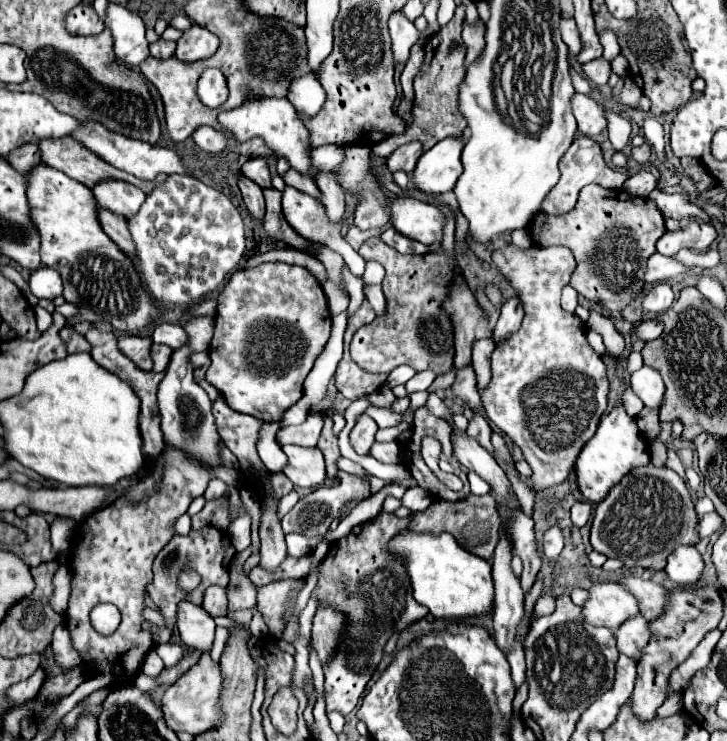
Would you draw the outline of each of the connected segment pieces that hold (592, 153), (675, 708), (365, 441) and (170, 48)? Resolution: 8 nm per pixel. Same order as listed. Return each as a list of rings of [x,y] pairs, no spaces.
[[[575,136],[573,144],[569,146],[569,150],[559,160],[559,170],[561,170],[561,178],[555,184],[555,188],[547,194],[547,198],[541,204],[539,212],[545,212],[545,214],[565,214],[565,212],[575,208],[575,202],[577,202],[579,192],[581,192],[583,186],[599,184],[603,188],[621,188],[621,184],[625,182],[625,176],[627,176],[627,174],[621,174],[621,172],[609,168],[605,164],[603,156],[601,156],[599,144],[593,138],[587,138],[587,136]]]
[[[673,694],[669,696],[663,706],[657,710],[659,716],[669,716],[669,714],[675,714],[675,712],[681,712],[681,694]]]
[[[359,416],[357,424],[353,426],[351,434],[349,434],[349,440],[351,440],[351,446],[357,454],[367,454],[371,444],[375,442],[375,432],[377,432],[377,424],[369,418],[369,416]]]
[[[159,38],[157,42],[153,42],[149,46],[149,50],[151,50],[151,56],[153,58],[169,58],[169,56],[175,54],[175,42],[169,42],[169,40]]]

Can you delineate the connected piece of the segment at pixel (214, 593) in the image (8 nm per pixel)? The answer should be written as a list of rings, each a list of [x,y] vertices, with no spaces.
[[[209,586],[205,590],[205,598],[203,598],[203,608],[211,614],[211,616],[227,616],[227,588],[223,586]]]

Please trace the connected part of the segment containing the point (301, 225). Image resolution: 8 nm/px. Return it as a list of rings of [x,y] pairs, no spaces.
[[[287,186],[287,188],[283,190],[283,214],[285,214],[287,222],[293,226],[293,230],[295,230],[297,234],[301,234],[303,238],[307,238],[307,240],[311,240],[311,242],[319,242],[319,244],[323,244],[323,246],[327,246],[327,248],[339,252],[339,254],[343,256],[345,264],[349,266],[349,270],[351,270],[355,276],[359,276],[359,278],[363,276],[363,272],[365,272],[365,260],[363,260],[363,258],[357,254],[357,250],[353,250],[353,248],[343,240],[343,236],[341,236],[343,221],[348,218],[347,212],[344,214],[341,222],[331,222],[331,220],[327,218],[327,214],[325,214],[325,208],[323,208],[321,202],[317,202],[315,198],[307,196],[307,194],[301,194],[299,190],[295,190],[295,188],[291,188],[291,186]]]

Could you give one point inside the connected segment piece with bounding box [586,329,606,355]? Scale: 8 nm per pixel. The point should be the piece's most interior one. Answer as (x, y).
(594, 339)

